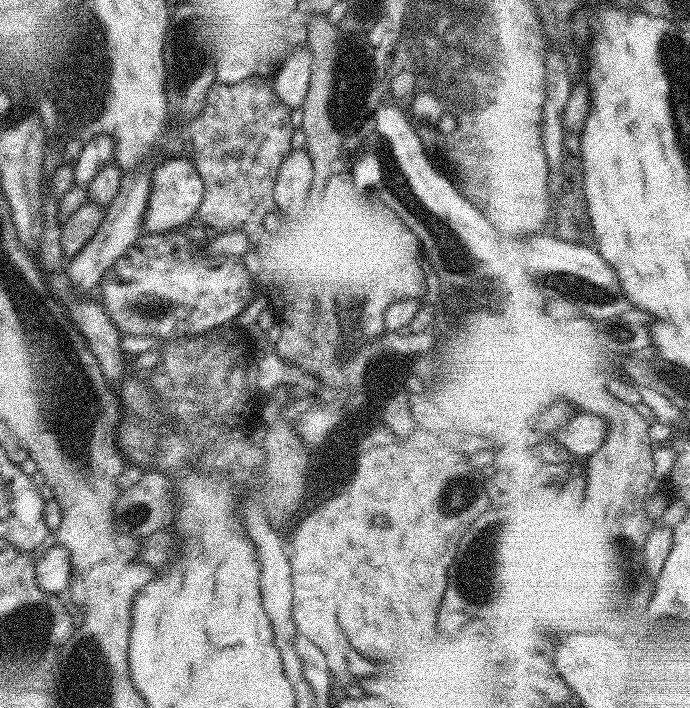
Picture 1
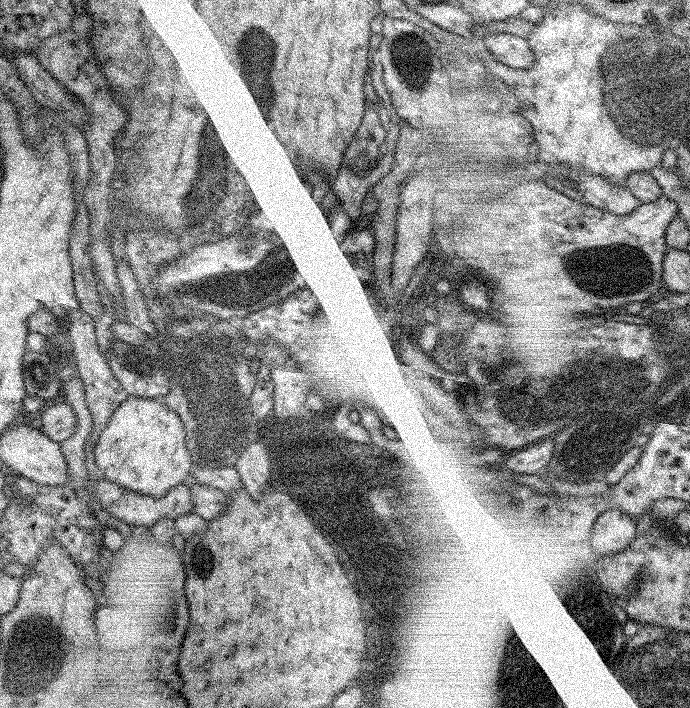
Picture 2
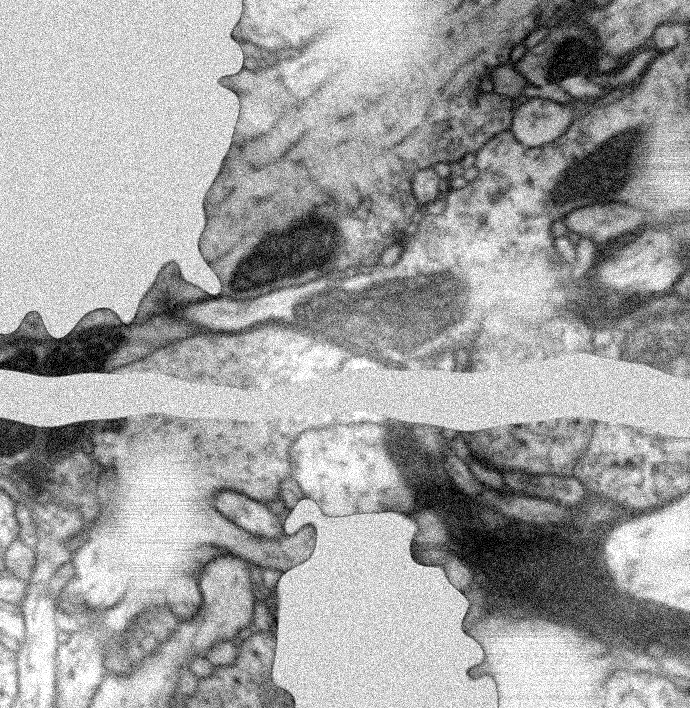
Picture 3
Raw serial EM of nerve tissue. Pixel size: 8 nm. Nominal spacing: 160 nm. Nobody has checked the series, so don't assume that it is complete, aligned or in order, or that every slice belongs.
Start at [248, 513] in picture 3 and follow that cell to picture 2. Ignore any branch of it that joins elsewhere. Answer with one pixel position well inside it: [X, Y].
[27, 452]

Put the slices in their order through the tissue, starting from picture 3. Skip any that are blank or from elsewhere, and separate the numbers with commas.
3, 1, 2

